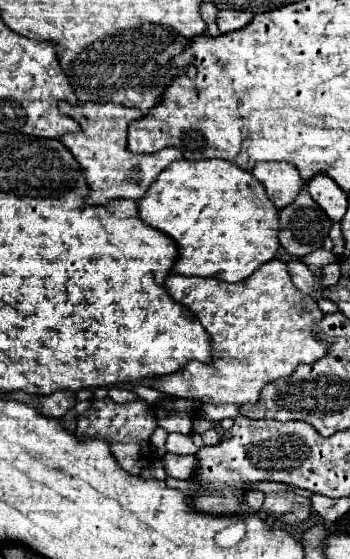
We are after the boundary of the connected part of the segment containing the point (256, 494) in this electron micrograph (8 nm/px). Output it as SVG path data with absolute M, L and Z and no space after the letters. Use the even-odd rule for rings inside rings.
M248 491L248 493L244 495L244 499L246 499L246 505L248 505L252 511L260 511L262 501L264 501L264 493L262 493L262 491Z

